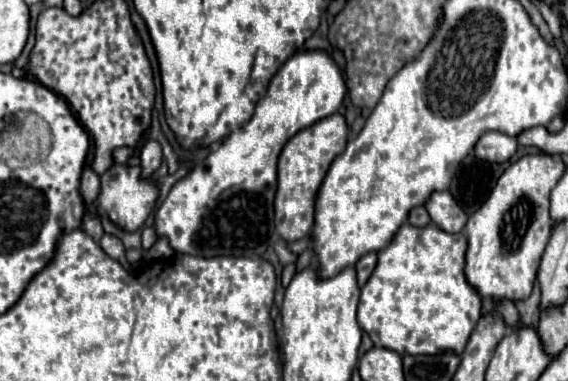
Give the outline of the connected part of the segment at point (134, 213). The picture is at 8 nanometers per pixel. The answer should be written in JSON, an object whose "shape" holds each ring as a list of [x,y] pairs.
{"shape":[[[113,164],[107,172],[101,174],[101,194],[97,202],[115,224],[119,224],[129,232],[139,230],[143,226],[157,200],[157,186],[151,180],[141,180],[139,174],[141,174],[139,166],[127,168],[121,164]]]}

